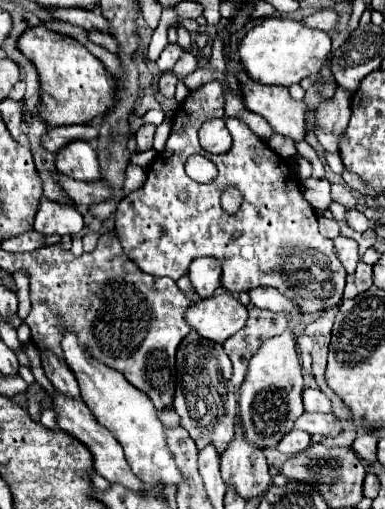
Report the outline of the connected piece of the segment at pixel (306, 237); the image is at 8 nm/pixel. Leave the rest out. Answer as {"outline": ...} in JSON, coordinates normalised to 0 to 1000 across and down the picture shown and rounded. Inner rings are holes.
{"outline":[[[543,159],[501,179],[491,179],[486,194],[460,210],[444,242],[444,265],[434,273],[434,289],[423,301],[413,301],[392,328],[382,332],[382,360],[335,379],[304,407],[299,422],[299,450],[304,470],[330,497],[330,505],[345,505],[345,517],[361,521],[377,536],[403,544],[439,544],[460,552],[470,540],[486,536],[491,517],[512,505],[558,505],[574,517],[574,564],[595,576],[626,576],[652,572],[662,564],[714,564],[730,580],[751,583],[782,615],[823,615],[860,607],[886,595],[891,564],[896,564],[896,528],[870,497],[865,473],[839,466],[823,450],[823,422],[818,411],[787,395],[777,371],[771,371],[771,344],[751,328],[751,320],[709,301],[709,293],[678,277],[631,238],[584,230],[579,218],[579,167],[569,159]],[[543,234],[579,234],[590,242],[590,253],[605,269],[605,289],[584,305],[543,305],[512,273],[512,257],[522,242]],[[517,301],[538,312],[548,312],[564,332],[569,348],[538,363],[522,363],[481,340],[481,316],[491,305]],[[584,367],[616,367],[631,379],[631,403],[610,422],[590,422],[574,411],[569,387]],[[486,371],[491,395],[475,399],[460,391],[460,375]]]}

